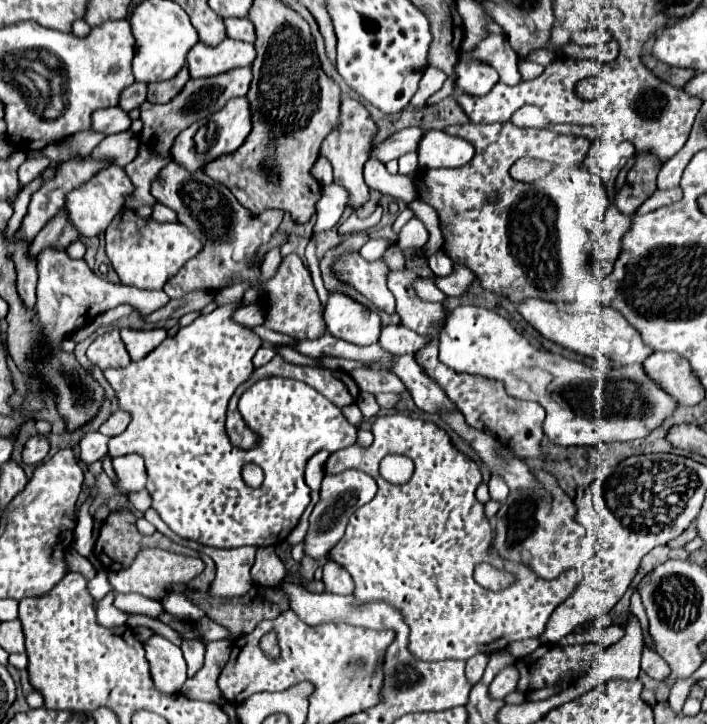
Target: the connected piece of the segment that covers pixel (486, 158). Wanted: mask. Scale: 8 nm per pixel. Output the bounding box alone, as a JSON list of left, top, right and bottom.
[419,116,610,302]

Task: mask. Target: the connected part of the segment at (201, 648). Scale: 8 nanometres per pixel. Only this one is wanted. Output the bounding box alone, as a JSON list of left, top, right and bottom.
[181,638,205,676]

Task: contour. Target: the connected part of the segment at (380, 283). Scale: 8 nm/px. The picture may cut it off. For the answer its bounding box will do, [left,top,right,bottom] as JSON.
[335,254,395,314]

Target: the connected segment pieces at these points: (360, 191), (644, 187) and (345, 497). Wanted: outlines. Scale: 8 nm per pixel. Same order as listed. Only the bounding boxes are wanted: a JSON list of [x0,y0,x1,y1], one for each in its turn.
[[321,98,377,208],[615,152,659,214],[303,470,377,560]]

